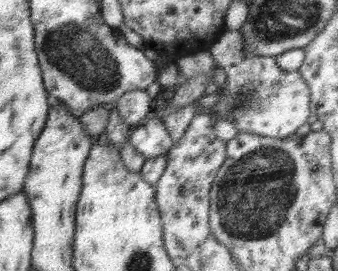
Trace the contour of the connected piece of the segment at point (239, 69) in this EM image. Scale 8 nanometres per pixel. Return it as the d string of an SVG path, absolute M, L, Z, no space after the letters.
M238 31L224 32L221 36L208 48L209 53L214 59L215 65L224 68L226 72L227 82L224 86L218 87L214 94L218 94L218 99L210 107L212 117L220 120L224 115L228 115L230 119L234 119L238 132L256 133L262 136L278 137L279 139L294 135L296 130L310 116L310 89L302 75L297 70L285 71L276 64L275 57L268 56L246 56L242 52L243 37Z

